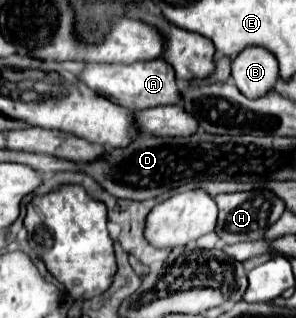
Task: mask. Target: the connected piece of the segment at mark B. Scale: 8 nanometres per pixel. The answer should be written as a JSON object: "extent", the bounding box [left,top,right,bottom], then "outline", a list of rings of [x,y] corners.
{"extent":[232,47,278,99],"outline":[[[248,47],[232,61],[232,81],[248,99],[264,97],[278,81],[278,61],[266,49]]]}

